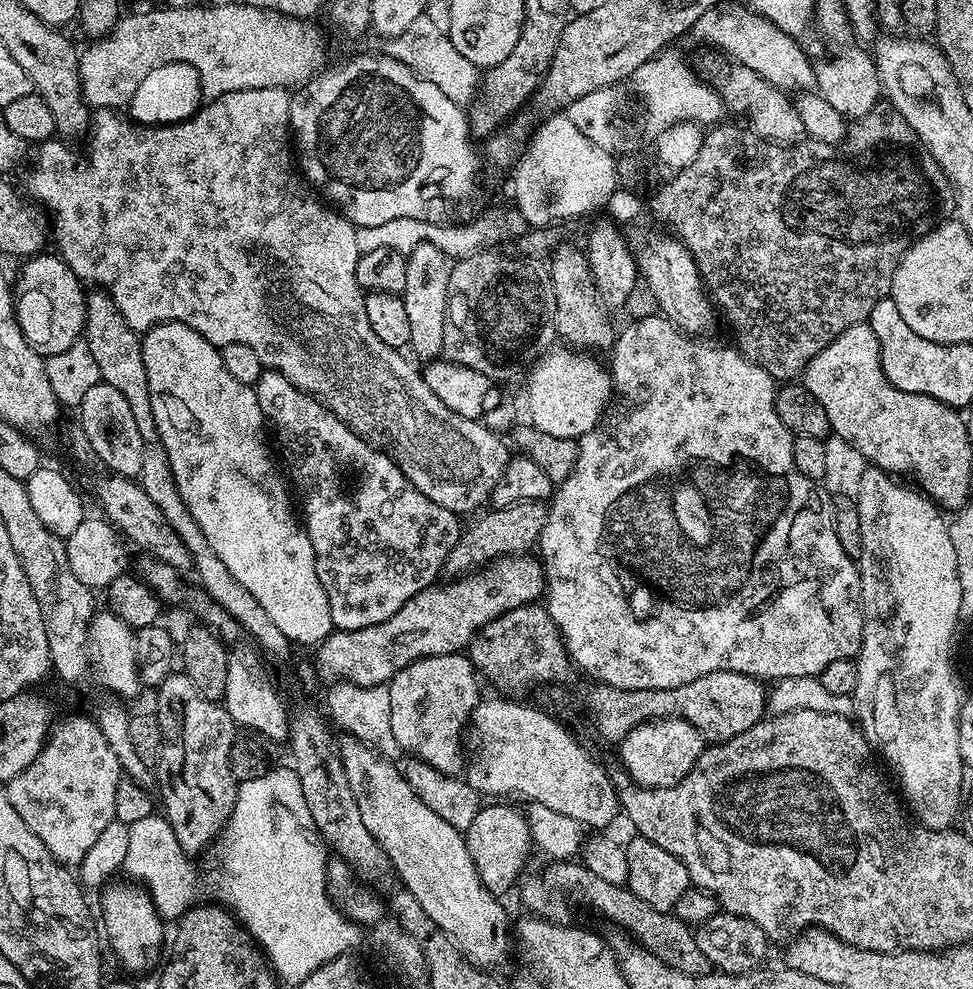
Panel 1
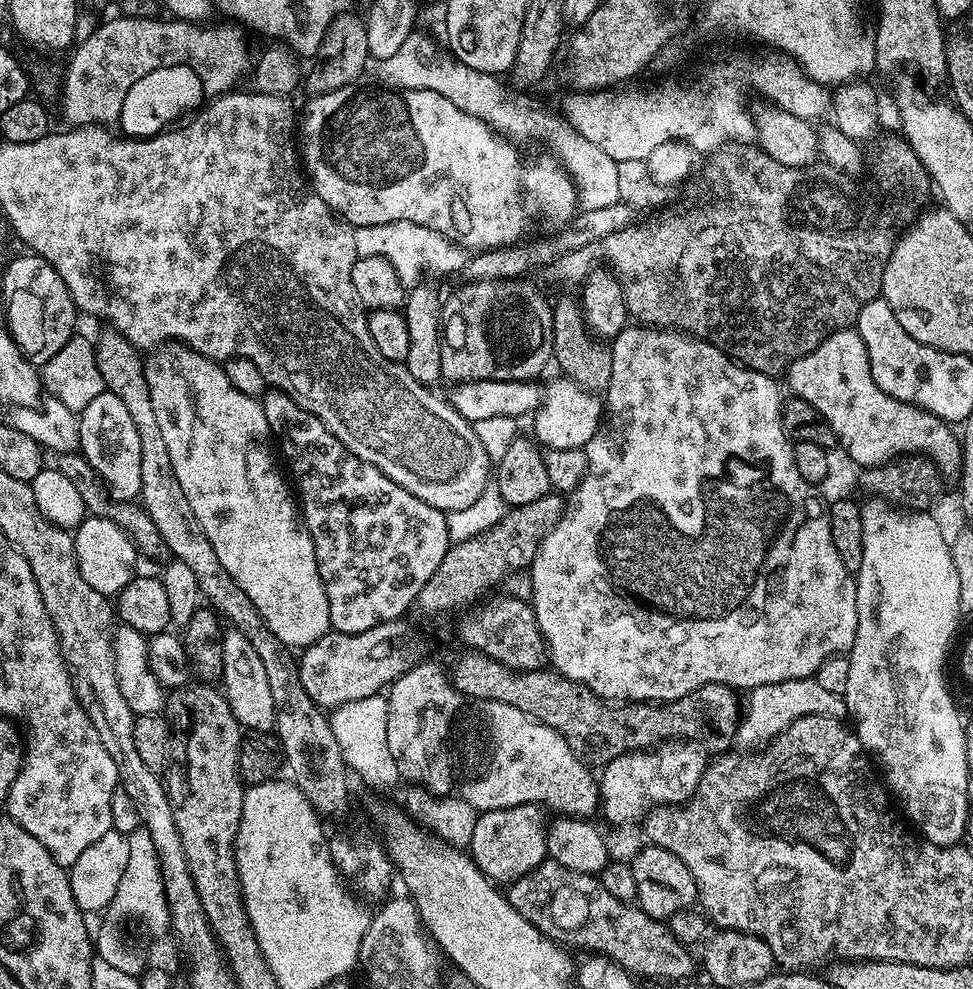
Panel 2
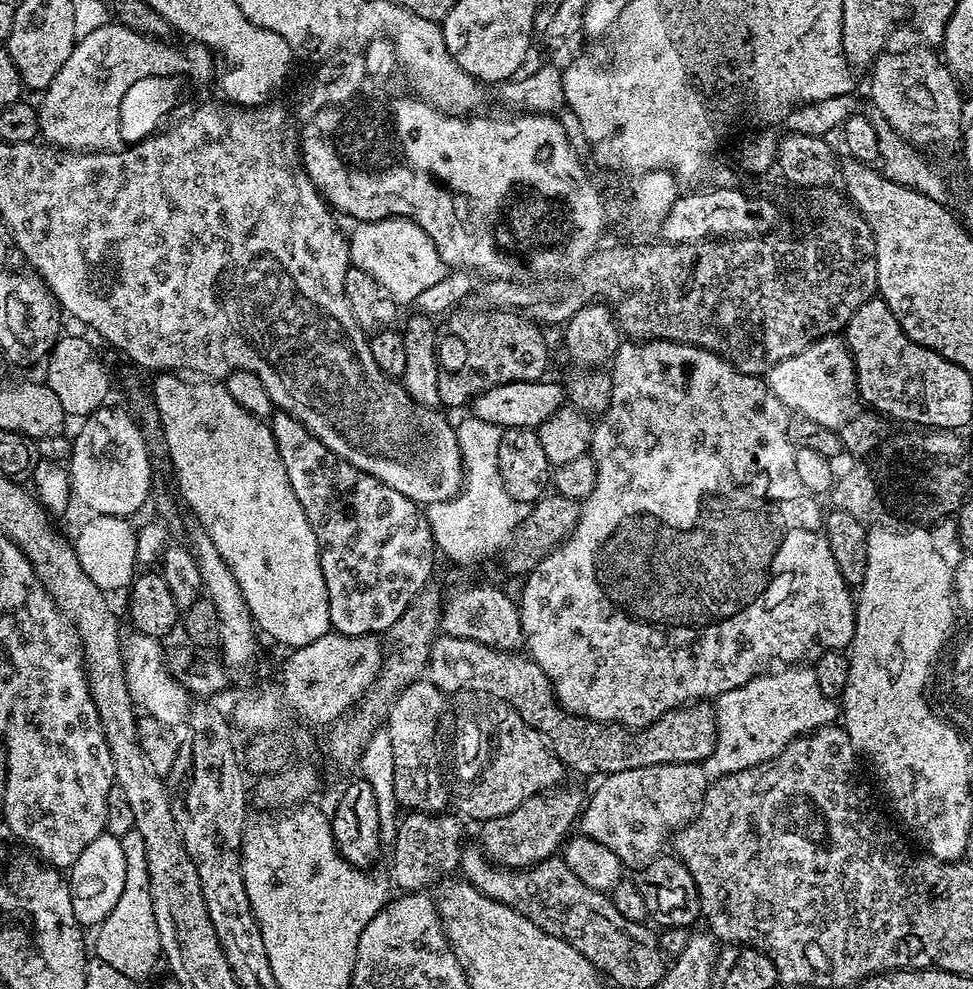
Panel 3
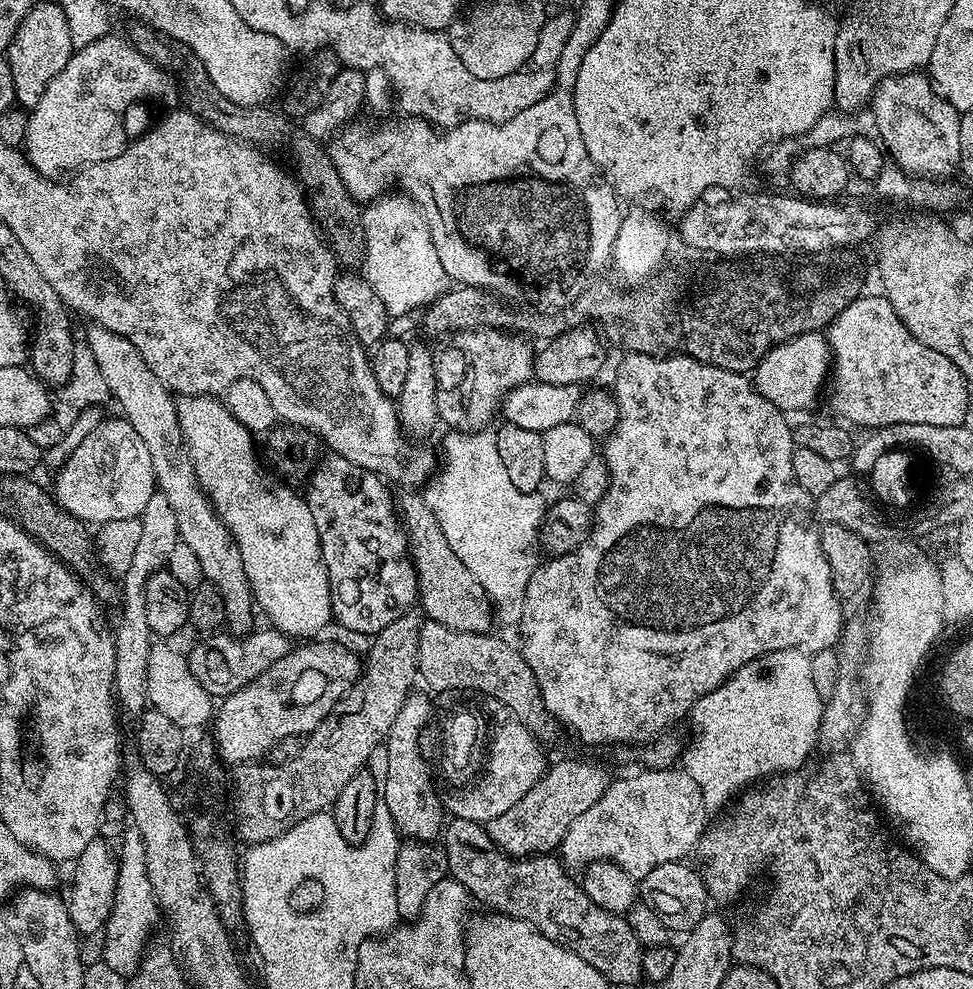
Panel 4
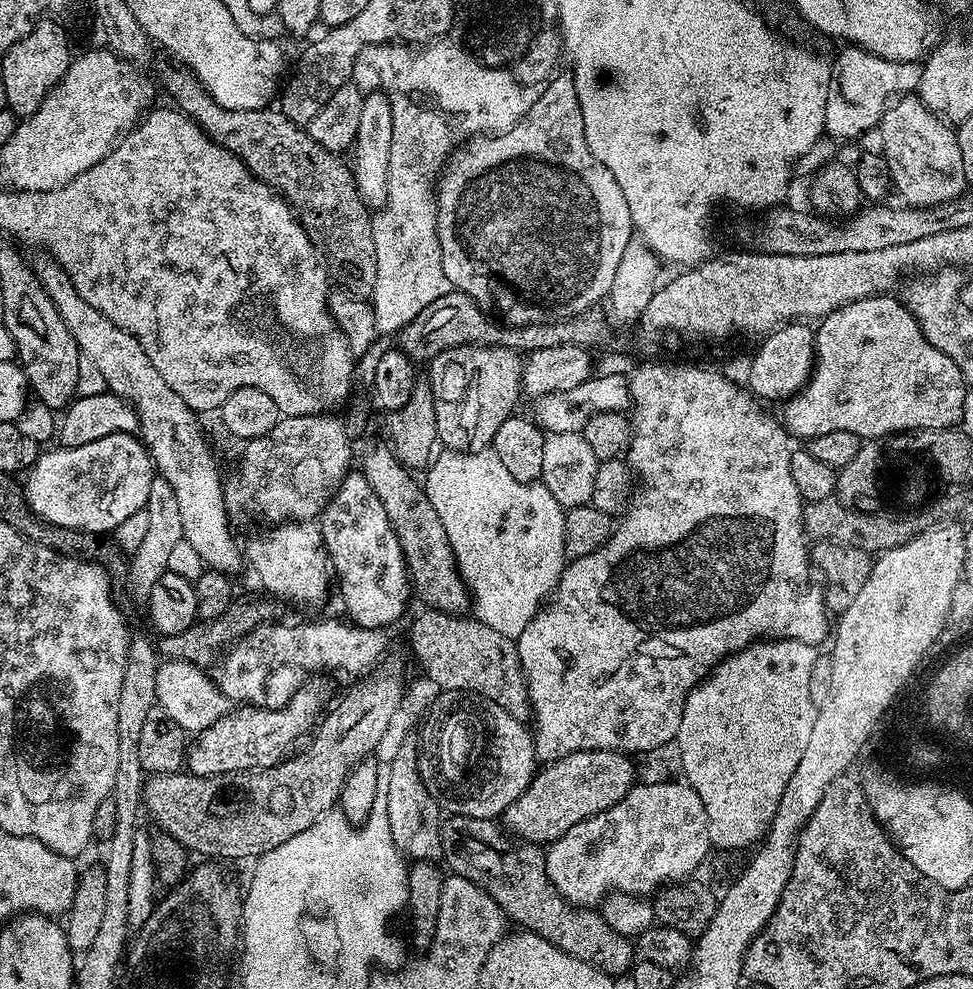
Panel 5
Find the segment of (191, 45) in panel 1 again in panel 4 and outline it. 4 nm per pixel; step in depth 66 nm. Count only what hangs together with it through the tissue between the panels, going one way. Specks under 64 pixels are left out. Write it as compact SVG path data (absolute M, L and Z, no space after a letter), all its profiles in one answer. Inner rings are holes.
M105 34L90 42L90 46L75 49L66 66L62 66L62 74L51 80L50 86L46 86L46 91L42 93L42 98L38 98L38 102L27 113L28 125L22 151L33 170L41 176L60 178L88 168L91 164L106 162L106 158L118 158L118 154L122 154L130 143L126 127L130 102L143 100L148 92L156 92L156 84L160 84L163 70L147 60L123 35Z

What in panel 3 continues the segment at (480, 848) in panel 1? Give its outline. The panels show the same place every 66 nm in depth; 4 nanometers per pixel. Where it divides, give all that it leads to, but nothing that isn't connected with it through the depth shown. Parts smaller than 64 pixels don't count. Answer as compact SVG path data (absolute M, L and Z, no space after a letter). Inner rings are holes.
M557 786L551 789L550 794L526 798L526 802L522 802L522 806L514 806L514 810L510 810L510 814L498 814L498 818L483 821L479 825L480 840L478 840L478 844L479 847L484 849L485 856L493 864L513 870L533 868L535 864L541 864L544 860L553 859L561 851L564 841L569 839L570 833L573 831L571 828L574 828L586 803L585 793L580 793L576 788L564 787Z

